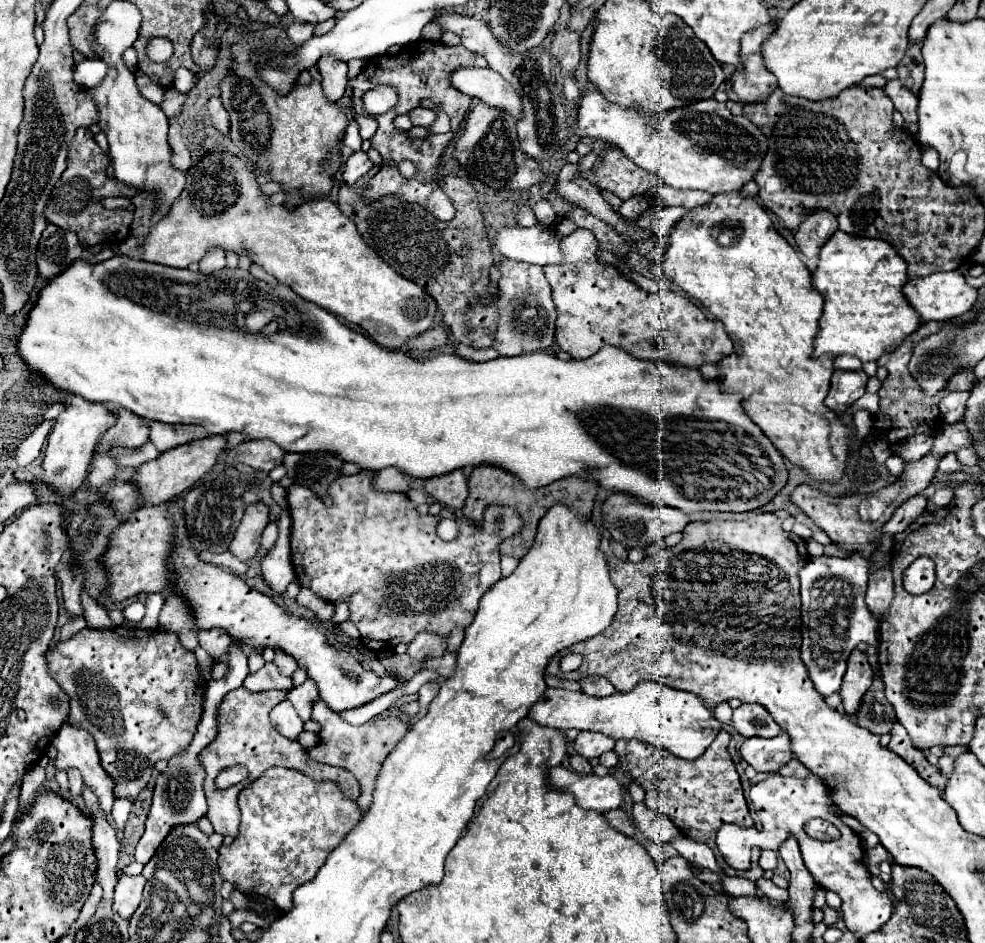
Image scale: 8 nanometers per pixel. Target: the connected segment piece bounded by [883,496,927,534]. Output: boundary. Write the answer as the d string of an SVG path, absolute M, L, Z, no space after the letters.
M911 496L899 508L895 508L893 516L883 524L883 532L885 534L903 532L925 510L925 506L927 506L927 498L923 498L923 496Z

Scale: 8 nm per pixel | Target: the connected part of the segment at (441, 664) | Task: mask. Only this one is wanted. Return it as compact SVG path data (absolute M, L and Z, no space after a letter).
M445 652L439 658L429 658L423 662L423 668L437 672L441 676L441 680L447 680L449 676L453 676L455 666L457 666L457 654L455 652Z

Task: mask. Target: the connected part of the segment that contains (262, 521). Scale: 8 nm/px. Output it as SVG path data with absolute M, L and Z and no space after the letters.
M263 502L247 506L245 516L229 546L229 552L235 558L239 558L241 562L249 562L251 558L255 558L255 554L261 546L261 532L269 522L267 516L269 516L269 508Z

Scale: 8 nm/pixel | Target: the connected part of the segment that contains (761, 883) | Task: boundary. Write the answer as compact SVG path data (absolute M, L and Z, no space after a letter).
M761 876L761 878L757 878L755 880L755 884L757 884L757 888L767 896L767 898L771 898L771 900L777 900L777 902L787 902L787 898L789 898L789 894L787 894L787 890L783 890L783 888L779 888L779 886L775 886L769 878L765 878L765 876Z

